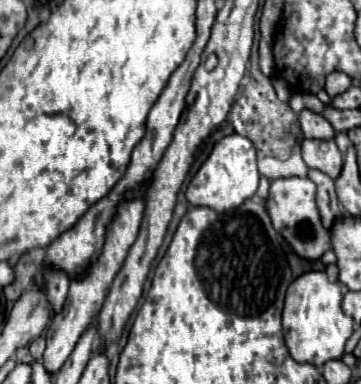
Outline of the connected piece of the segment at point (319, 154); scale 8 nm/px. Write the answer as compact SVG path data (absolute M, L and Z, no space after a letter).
M303 140L301 158L309 168L321 170L333 180L337 180L343 170L343 154L333 140Z

